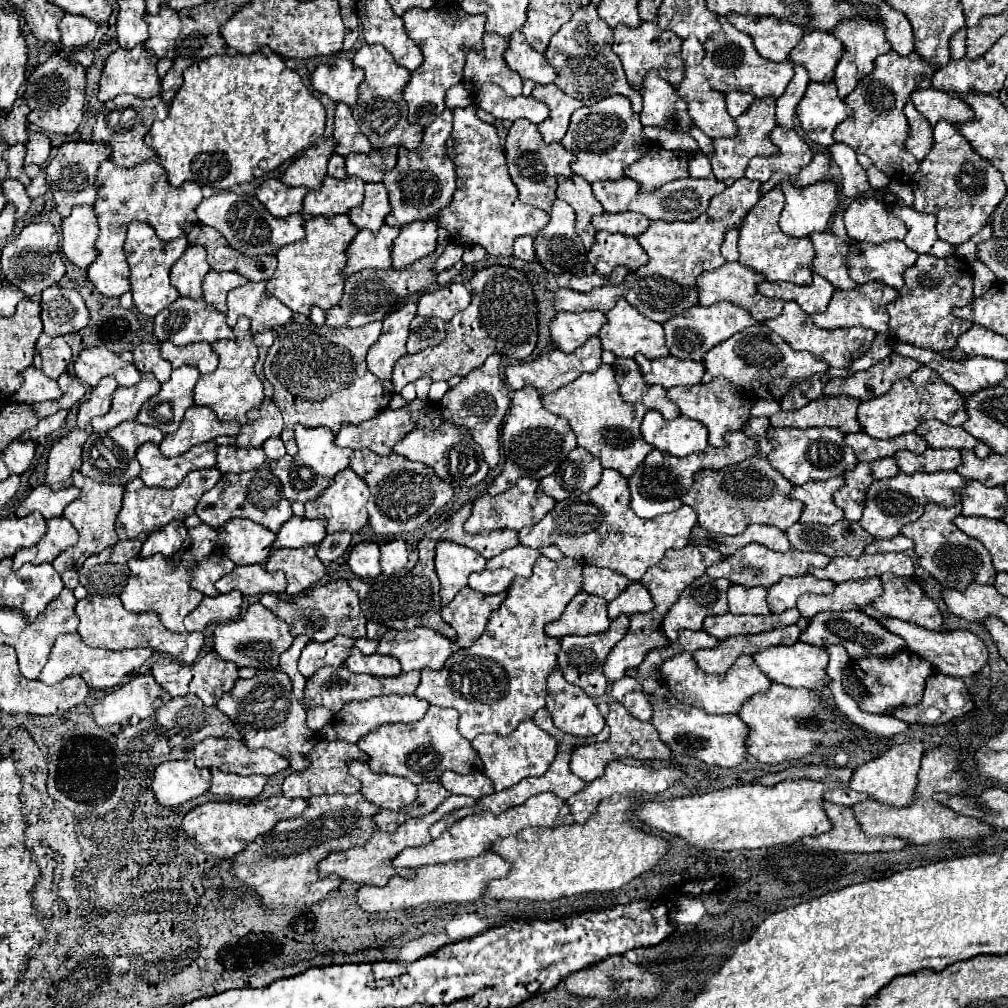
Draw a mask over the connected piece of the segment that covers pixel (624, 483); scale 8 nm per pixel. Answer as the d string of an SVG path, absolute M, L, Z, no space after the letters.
M604 469L600 483L586 495L558 501L550 515L534 527L524 527L518 541L526 547L556 545L566 557L580 565L608 567L626 575L630 581L640 581L648 567L656 565L666 549L680 549L688 543L690 529L696 525L696 511L682 505L678 511L642 519L630 509L628 479L614 469Z

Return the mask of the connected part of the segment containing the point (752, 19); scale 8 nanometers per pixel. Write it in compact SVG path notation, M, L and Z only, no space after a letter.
M728 13L726 19L742 33L748 33L756 51L768 61L786 61L790 49L802 39L802 27L782 21L774 15L738 15Z

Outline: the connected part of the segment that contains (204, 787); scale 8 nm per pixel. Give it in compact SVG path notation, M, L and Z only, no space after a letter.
M164 761L156 765L152 791L162 807L178 807L210 789L210 769L198 769L192 761Z

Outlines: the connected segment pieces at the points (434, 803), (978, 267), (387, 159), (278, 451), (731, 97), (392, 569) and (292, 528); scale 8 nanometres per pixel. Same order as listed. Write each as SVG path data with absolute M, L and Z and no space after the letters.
M422 783L418 787L418 799L416 803L422 805L422 815L434 811L434 807L438 807L438 803L442 803L450 793L440 787L440 783Z
M978 259L970 263L970 269L972 269L972 273L974 273L974 297L980 297L980 295L984 295L984 293L992 287L992 283L996 281L996 277L994 277L994 273Z
M388 147L388 155L384 155L384 151L370 151L366 155L348 155L346 157L346 173L350 177L358 177L364 183L372 181L372 183L380 183L384 173L386 173L386 163L388 169L394 167L396 163L396 147Z
M270 437L270 439L262 445L262 449L264 449L264 453L266 453L266 457L268 457L270 461L272 461L272 459L280 459L280 457L286 455L284 443L280 441L280 437Z
M730 91L724 97L726 97L726 109L732 117L738 117L754 101L754 95L742 93L742 91Z
M392 539L380 545L380 565L384 575L394 575L402 571L408 563L408 549L404 539Z
M290 517L276 533L274 549L280 549L280 547L296 549L302 545L318 545L324 537L326 537L326 529L322 519Z

